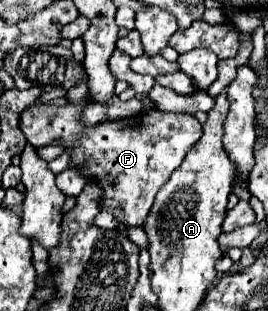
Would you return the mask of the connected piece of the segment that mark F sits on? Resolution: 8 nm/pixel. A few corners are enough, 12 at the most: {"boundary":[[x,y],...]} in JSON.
{"boundary":[[32,104],[36,148],[64,144],[104,186],[102,208],[140,226],[200,140],[190,114],[82,126],[82,108]]}

